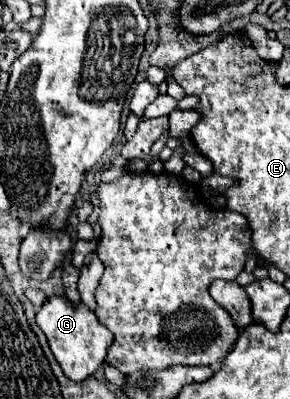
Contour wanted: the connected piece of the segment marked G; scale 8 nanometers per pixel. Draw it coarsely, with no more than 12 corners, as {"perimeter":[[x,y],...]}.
{"perimeter":[[49,296],[37,312],[65,376],[81,382],[115,338],[83,302]]}

